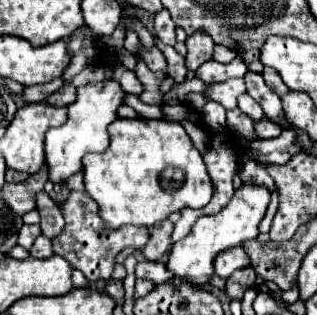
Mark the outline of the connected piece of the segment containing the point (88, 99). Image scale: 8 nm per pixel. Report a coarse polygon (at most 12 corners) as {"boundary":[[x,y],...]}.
{"boundary":[[115,80],[77,88],[67,122],[45,136],[49,178],[63,184],[87,152],[109,146],[127,92]]}

